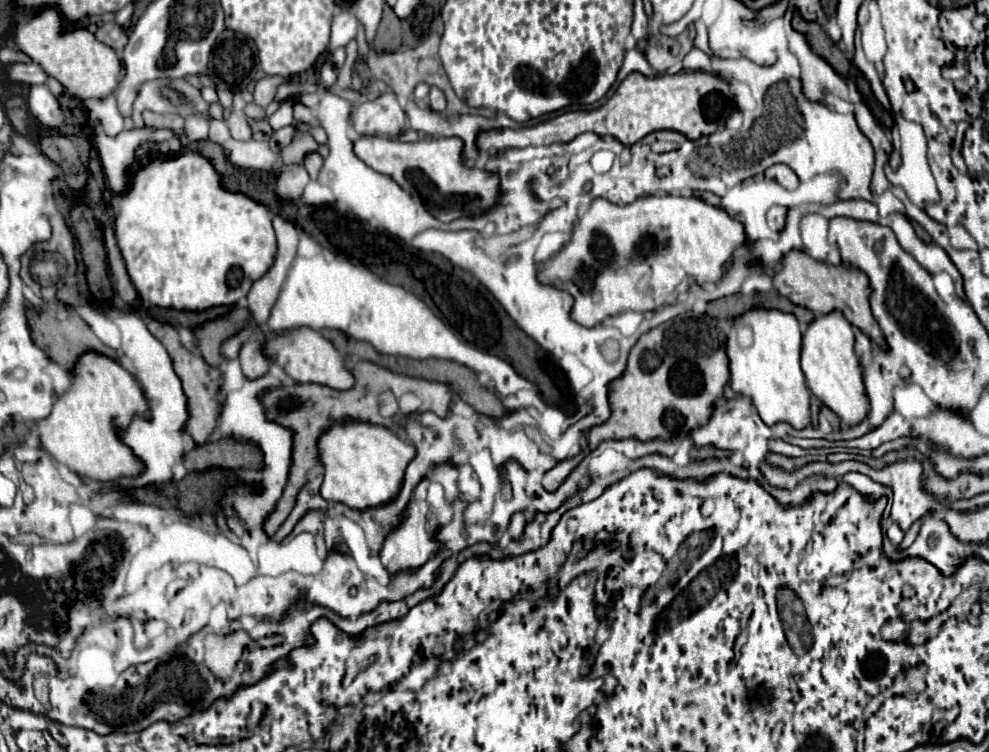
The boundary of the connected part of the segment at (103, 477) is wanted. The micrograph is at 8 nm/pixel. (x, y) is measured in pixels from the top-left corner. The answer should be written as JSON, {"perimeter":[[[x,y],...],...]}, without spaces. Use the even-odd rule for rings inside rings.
{"perimeter":[[[82,356],[80,372],[76,372],[76,380],[68,388],[68,392],[58,396],[52,408],[52,414],[46,420],[38,422],[36,426],[38,426],[44,448],[52,454],[56,462],[62,462],[64,466],[68,466],[72,472],[76,472],[82,478],[108,482],[108,480],[122,478],[122,476],[138,476],[144,472],[144,462],[116,434],[116,430],[128,428],[132,418],[136,416],[150,418],[150,408],[140,386],[134,382],[130,372],[124,370],[116,360],[108,356]]]}

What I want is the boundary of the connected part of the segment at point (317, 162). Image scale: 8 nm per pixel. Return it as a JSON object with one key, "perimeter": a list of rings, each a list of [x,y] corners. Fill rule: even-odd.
{"perimeter":[[[308,152],[308,154],[304,156],[304,160],[302,160],[302,166],[304,166],[306,172],[310,174],[310,180],[316,180],[322,164],[324,164],[324,158],[322,158],[318,152]]]}

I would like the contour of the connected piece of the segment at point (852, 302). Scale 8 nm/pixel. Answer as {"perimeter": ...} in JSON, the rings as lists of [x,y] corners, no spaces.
{"perimeter":[[[792,250],[790,254],[786,254],[782,262],[784,262],[784,270],[774,274],[774,286],[778,288],[780,294],[790,298],[792,304],[804,306],[814,314],[830,314],[838,310],[846,316],[846,320],[852,326],[862,330],[874,344],[878,344],[880,348],[886,348],[880,326],[876,320],[872,320],[872,310],[870,310],[872,290],[870,290],[870,280],[864,272],[850,272],[848,266],[844,264],[828,266],[824,262],[810,258],[806,252],[800,252],[800,250]]]}

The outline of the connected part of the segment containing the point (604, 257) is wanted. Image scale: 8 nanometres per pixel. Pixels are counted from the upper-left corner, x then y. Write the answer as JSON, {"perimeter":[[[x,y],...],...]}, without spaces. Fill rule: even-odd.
{"perimeter":[[[644,196],[626,206],[596,198],[574,228],[570,244],[540,268],[540,282],[568,290],[574,296],[572,318],[590,328],[626,310],[654,310],[664,304],[674,304],[678,294],[688,292],[692,284],[718,282],[724,274],[724,264],[732,252],[742,246],[746,246],[744,226],[722,208],[710,206],[700,198]]]}

